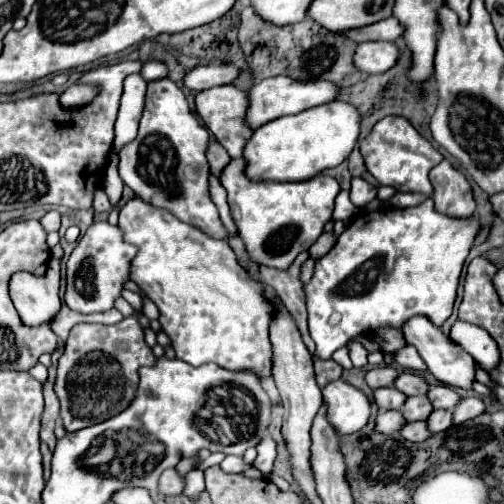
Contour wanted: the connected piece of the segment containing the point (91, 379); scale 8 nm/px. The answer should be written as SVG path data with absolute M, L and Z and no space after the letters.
M137 316L123 318L115 326L101 326L101 324L77 324L71 328L69 340L65 344L63 356L59 358L59 368L57 368L57 382L55 382L55 392L61 402L61 420L67 432L77 432L81 428L105 422L119 412L123 412L131 400L135 398L135 390L139 384L139 374L137 370L141 366L155 366L157 358L153 356L151 348L145 342L143 328L139 324Z

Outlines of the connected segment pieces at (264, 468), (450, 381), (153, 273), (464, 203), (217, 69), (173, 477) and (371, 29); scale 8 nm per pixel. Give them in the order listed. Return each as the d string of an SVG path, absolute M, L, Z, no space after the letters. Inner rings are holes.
M264 437L257 446L258 455L252 466L261 470L263 476L267 478L273 470L273 464L277 458L276 443L269 437Z
M427 316L409 318L401 330L403 330L407 344L413 344L417 348L419 356L425 360L429 372L437 380L453 388L465 388L465 390L471 388L471 384L475 382L475 360L461 346L457 346L449 336L445 336L437 326L433 326Z
M131 198L119 214L119 226L129 244L139 248L131 264L131 280L137 282L147 296L157 304L161 312L163 332L171 338L173 350L179 360L201 366L215 362L225 370L239 372L249 370L257 378L271 377L271 342L269 342L269 320L273 316L271 302L267 302L263 288L255 282L235 260L233 250L225 240L209 238L199 228L181 222L169 210L151 206L141 198Z
M449 160L437 164L429 176L435 188L433 192L435 208L439 212L457 218L467 218L475 212L475 198L471 184L463 176L463 172L451 166Z
M211 64L211 66L199 66L187 72L185 84L191 90L207 90L213 86L223 86L223 84L233 84L239 78L241 70L233 64Z
M169 468L163 472L159 480L159 492L165 496L179 496L185 488L185 476L177 474L175 468Z
M393 16L385 18L381 22L375 22L371 26L345 32L345 36L355 40L355 42L369 42L369 40L389 40L389 42L395 42L401 34L403 34L403 26Z

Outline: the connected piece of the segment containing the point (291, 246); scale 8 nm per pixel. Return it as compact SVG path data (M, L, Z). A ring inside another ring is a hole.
M233 158L223 168L221 184L227 190L231 216L247 252L257 264L277 270L287 270L321 236L339 194L337 180L325 174L303 182L253 182L245 174L245 158Z

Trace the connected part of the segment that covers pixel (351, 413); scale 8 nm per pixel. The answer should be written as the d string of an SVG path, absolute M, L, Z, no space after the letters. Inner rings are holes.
M345 380L327 384L323 390L323 400L329 406L327 416L339 434L353 434L369 422L371 400L365 392Z

